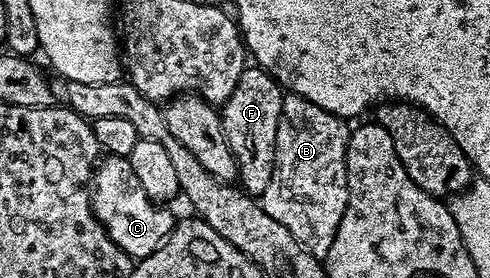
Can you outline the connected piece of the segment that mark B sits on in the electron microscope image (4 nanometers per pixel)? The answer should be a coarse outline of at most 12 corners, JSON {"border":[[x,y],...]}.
{"border":[[298,93],[262,196],[327,257],[348,202],[350,125]]}

